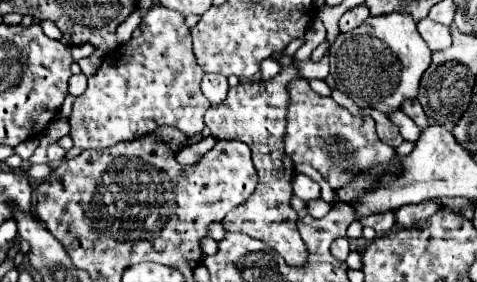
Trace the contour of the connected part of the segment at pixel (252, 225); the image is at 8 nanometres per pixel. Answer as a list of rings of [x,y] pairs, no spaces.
[[[314,18],[306,30],[306,44],[294,54],[294,64],[284,66],[282,72],[270,80],[248,80],[240,82],[236,88],[228,90],[228,98],[222,104],[212,104],[204,114],[204,122],[208,124],[210,136],[216,140],[240,140],[246,142],[252,150],[254,168],[258,172],[258,184],[254,194],[248,198],[248,204],[238,206],[222,220],[228,232],[242,232],[256,240],[266,242],[274,248],[288,264],[300,266],[306,260],[304,242],[300,240],[296,220],[298,214],[290,206],[292,198],[292,176],[294,176],[294,162],[284,152],[284,112],[288,110],[288,80],[298,78],[296,62],[308,60],[312,50],[326,40],[326,28],[320,18]]]

